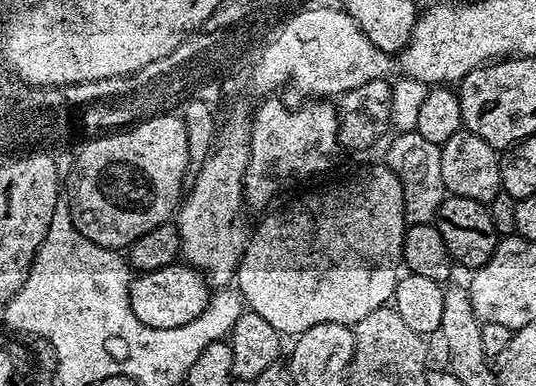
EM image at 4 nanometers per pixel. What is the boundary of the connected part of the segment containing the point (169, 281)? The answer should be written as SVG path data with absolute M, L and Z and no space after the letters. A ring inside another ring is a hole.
M187 263L167 265L158 271L140 273L132 282L130 303L134 315L146 323L146 327L169 329L182 327L204 314L210 300L210 286L204 274Z

